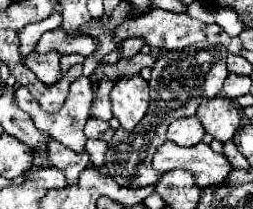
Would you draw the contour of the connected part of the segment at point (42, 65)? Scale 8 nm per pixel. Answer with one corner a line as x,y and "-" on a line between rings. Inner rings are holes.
29,53
23,59
23,65
29,67
39,81
43,83
55,83
57,81
57,73
59,73
59,55
53,53
45,53
45,55
37,55
37,53

